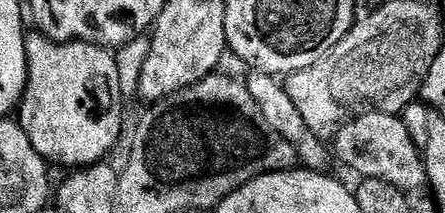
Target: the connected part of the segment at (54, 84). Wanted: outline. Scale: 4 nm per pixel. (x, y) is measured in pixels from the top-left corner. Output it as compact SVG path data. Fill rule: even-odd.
M29 32L25 35L25 55L27 84L19 107L19 125L35 152L54 167L84 168L104 163L121 138L123 99L114 51L90 42L53 42L46 34Z

